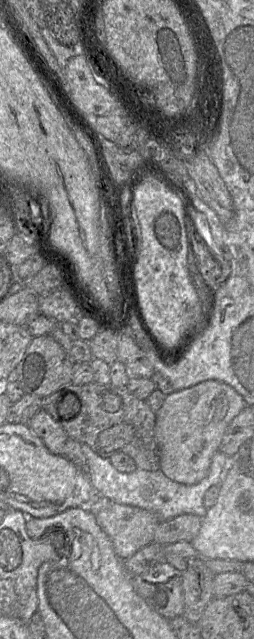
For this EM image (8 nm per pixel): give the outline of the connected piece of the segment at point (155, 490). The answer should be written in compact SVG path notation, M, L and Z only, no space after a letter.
M82 444L81 448L87 458L87 474L98 497L144 509L156 515L161 521L168 521L183 514L203 518L208 510L204 506L206 491L211 486L221 485L231 460L234 460L218 450L212 457L208 475L197 484L185 485L169 479L160 469L156 471L137 469L132 473L120 472L112 465L110 459L102 458L88 445Z

